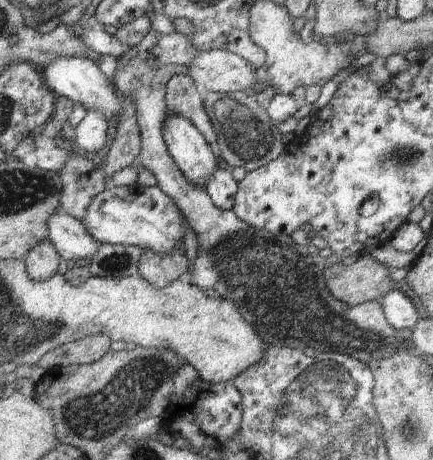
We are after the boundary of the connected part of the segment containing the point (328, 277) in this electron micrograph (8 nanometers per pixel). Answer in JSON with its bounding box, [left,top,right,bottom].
[322,254,396,306]

